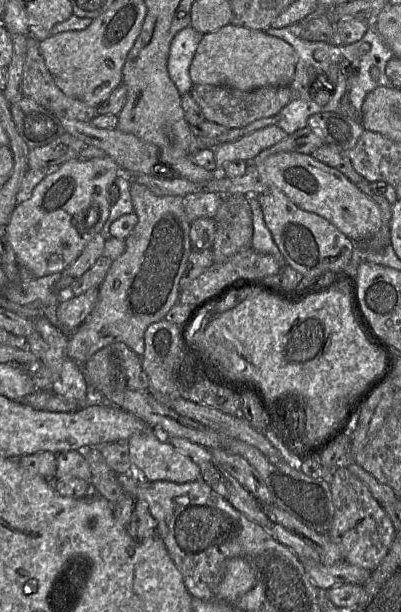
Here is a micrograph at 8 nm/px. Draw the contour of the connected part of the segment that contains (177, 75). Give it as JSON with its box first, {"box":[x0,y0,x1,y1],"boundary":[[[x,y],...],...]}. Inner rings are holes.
{"box":[167,27,204,95],"boundary":[[[186,27],[180,30],[171,42],[167,69],[181,95],[190,93],[193,86],[190,66],[203,36],[204,34],[193,27]]]}

